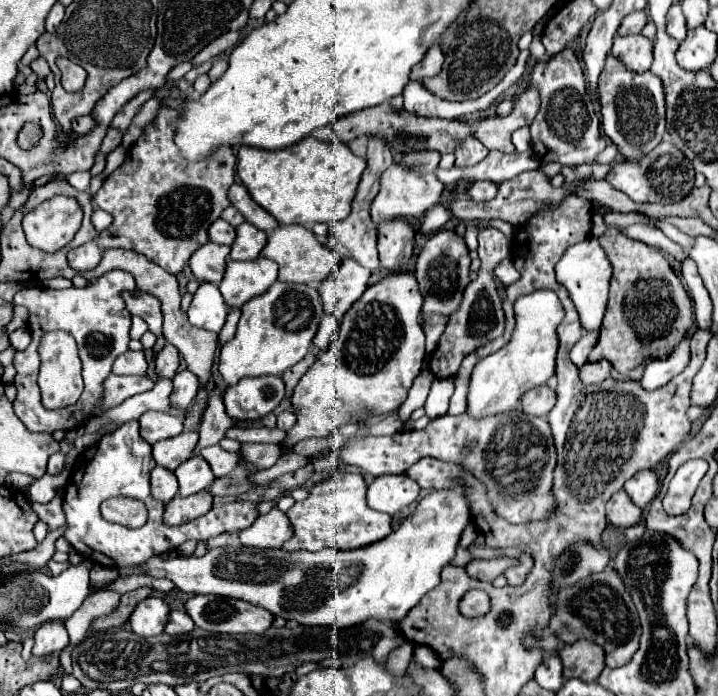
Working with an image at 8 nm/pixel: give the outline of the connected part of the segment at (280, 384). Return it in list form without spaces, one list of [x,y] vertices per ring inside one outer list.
[[[276,375],[246,377],[224,391],[226,413],[238,421],[260,419],[284,399],[284,381]]]

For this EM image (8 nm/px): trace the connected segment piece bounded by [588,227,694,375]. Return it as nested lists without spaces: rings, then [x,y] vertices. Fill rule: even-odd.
[[[610,227],[600,237],[600,245],[606,251],[614,271],[610,279],[610,299],[600,337],[596,347],[590,351],[588,361],[600,361],[604,357],[618,373],[626,375],[630,369],[650,359],[666,357],[670,347],[674,347],[674,343],[678,343],[678,339],[682,339],[682,335],[692,329],[692,299],[662,251],[626,237],[616,227]]]

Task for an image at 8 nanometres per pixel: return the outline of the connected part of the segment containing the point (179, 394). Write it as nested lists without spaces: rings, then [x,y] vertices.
[[[182,369],[174,375],[172,383],[174,383],[174,391],[170,395],[172,403],[178,405],[178,407],[190,407],[192,401],[196,399],[196,395],[198,395],[198,391],[200,391],[198,377],[192,375],[192,371]]]

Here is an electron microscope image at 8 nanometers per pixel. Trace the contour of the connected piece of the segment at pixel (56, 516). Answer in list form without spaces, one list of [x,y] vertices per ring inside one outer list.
[[[24,491],[24,493],[26,493],[26,499],[28,499],[30,507],[38,513],[40,520],[48,523],[48,529],[50,529],[50,531],[52,531],[52,529],[58,529],[58,527],[62,527],[62,525],[66,523],[66,517],[64,517],[64,511],[62,511],[63,497],[61,494],[56,493],[49,504],[42,505],[40,503],[34,503],[34,501],[30,499],[30,495],[28,495],[28,491]]]

